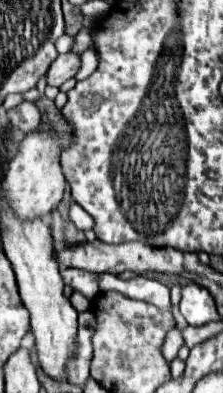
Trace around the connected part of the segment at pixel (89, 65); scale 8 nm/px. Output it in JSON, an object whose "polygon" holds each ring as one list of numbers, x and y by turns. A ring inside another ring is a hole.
{"polygon":[[86,50,82,56,80,56,80,70,76,72,76,80,84,80,84,78,88,78,94,70,96,70,96,66,98,66,98,60,96,60,96,52,92,52,92,50]]}

